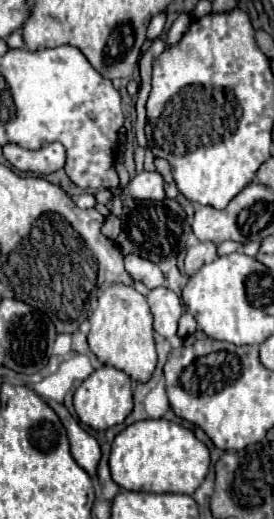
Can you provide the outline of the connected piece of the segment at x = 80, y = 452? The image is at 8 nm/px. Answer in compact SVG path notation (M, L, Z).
M49 401L49 405L51 405L51 409L59 415L63 427L67 429L73 459L75 459L93 479L97 479L97 463L99 463L99 459L101 459L99 443L97 443L95 437L91 437L85 429L81 429L81 425L71 417L71 413L65 409L65 405L59 405L59 403L55 403L55 401Z

